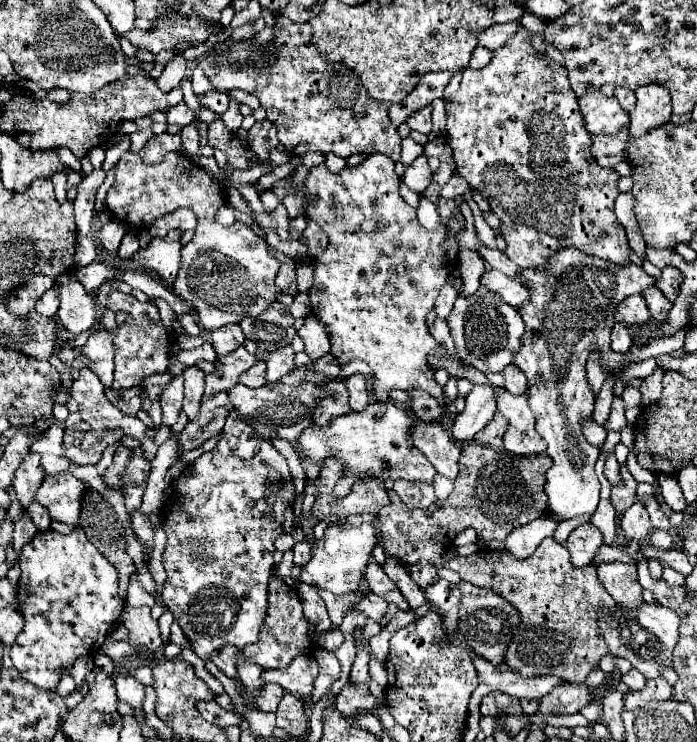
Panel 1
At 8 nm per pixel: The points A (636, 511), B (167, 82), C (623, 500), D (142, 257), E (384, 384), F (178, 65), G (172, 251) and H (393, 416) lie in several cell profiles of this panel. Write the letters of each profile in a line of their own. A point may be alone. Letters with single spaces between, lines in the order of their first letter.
A
B F
C
D G
E
H

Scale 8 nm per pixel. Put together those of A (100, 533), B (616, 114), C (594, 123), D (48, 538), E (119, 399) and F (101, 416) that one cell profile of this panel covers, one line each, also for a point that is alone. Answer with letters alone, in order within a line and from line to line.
A
B C
D
E
F

